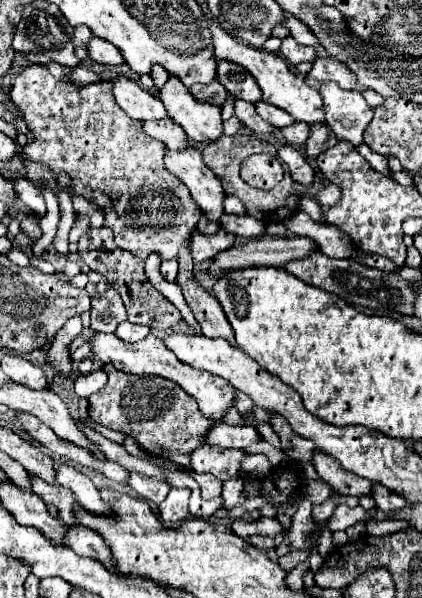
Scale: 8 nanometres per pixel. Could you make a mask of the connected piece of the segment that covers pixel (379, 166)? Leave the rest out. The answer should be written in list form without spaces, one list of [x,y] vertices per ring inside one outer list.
[[[362,144],[362,146],[358,146],[356,148],[364,158],[366,158],[366,162],[376,170],[376,172],[380,172],[382,176],[392,176],[392,170],[390,170],[390,166],[388,166],[388,160],[386,160],[386,156],[380,156],[380,154],[376,154],[374,150],[370,150],[366,144]]]

